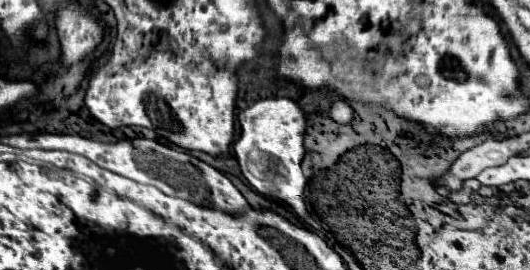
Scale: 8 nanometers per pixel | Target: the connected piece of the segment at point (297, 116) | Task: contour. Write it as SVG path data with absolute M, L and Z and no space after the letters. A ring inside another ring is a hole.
M287 97L263 99L257 101L253 107L241 111L239 123L241 137L235 141L233 151L245 179L261 195L287 203L303 219L305 225L311 225L311 217L301 197L305 191L305 175L301 171L301 161L305 157L303 135L307 131L307 113L293 99Z

